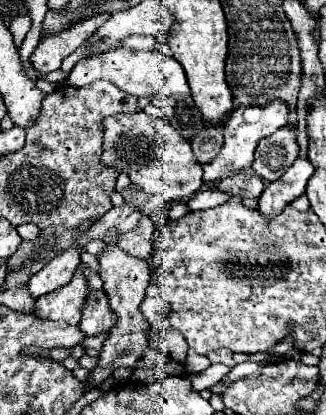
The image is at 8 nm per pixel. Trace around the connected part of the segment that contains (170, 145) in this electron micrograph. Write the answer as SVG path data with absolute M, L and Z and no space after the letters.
M143 111L119 113L105 121L101 161L127 173L131 183L139 185L145 193L159 195L163 201L189 201L203 185L203 169L191 145L165 119L155 119Z

